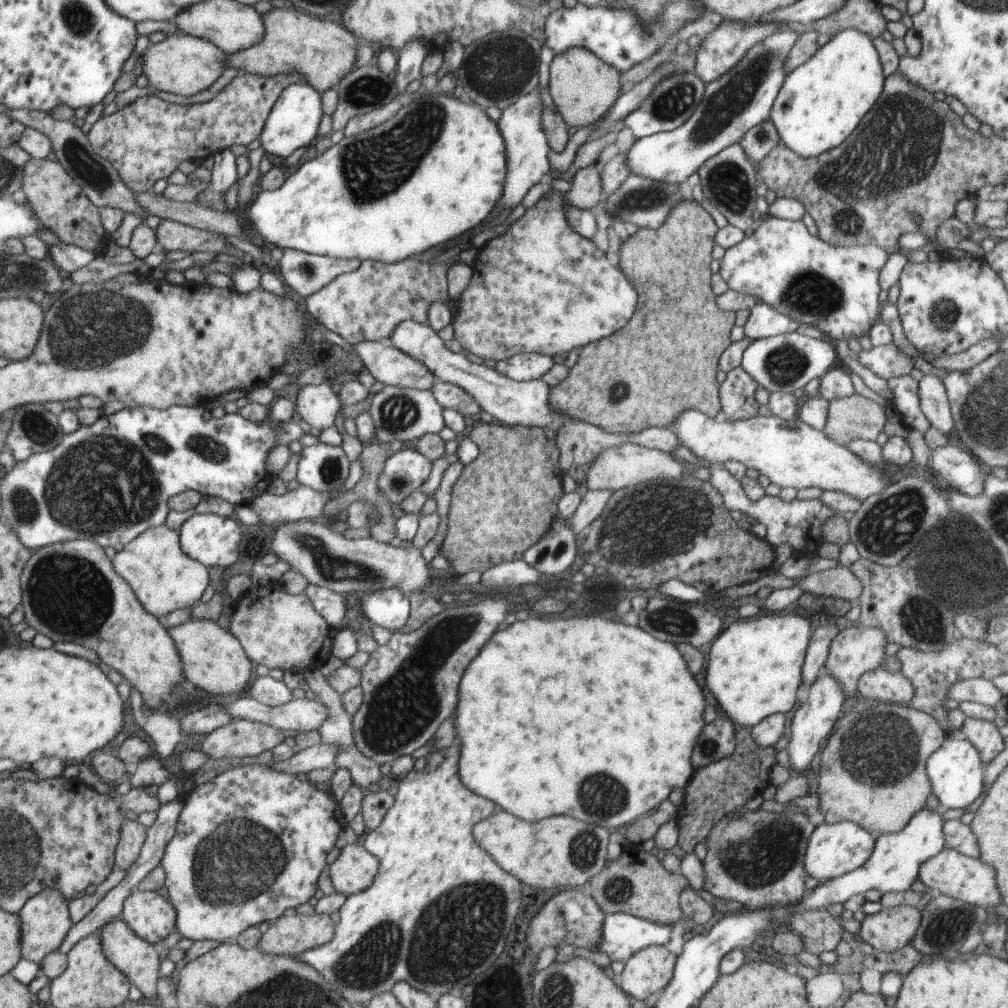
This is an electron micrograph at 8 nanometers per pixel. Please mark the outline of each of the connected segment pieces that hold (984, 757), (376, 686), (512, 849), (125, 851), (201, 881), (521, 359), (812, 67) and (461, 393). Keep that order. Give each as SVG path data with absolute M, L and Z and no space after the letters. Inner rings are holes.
M967 717L959 731L980 754L980 760L986 767L1005 749L1004 738L999 732L999 724Z
M482 600L476 604L449 605L428 618L420 628L402 634L392 633L392 638L385 646L377 646L370 654L368 664L362 670L361 688L363 691L362 705L352 716L352 736L361 754L372 758L376 764L392 764L402 756L411 756L415 750L425 746L436 730L456 710L458 704L458 684L466 672L470 660L480 652L482 646L492 638L492 634L502 627L506 615L516 612L514 602L510 600Z
M500 810L492 818L474 826L475 840L490 856L528 886L542 890L582 888L599 874L607 862L612 830L578 822L568 816L552 816L540 822L524 822Z
M128 820L122 827L122 839L115 852L115 865L120 870L128 871L139 861L146 841L146 828L138 820Z
M257 764L231 768L214 778L214 780L206 782L206 784L200 784L200 786L196 786L194 790L189 792L186 804L184 804L184 808L180 812L176 834L168 842L160 864L165 873L165 886L168 888L169 900L178 910L179 920L176 920L176 925L179 926L177 930L182 938L193 941L214 940L223 943L235 941L248 928L259 926L262 922L277 920L289 908L295 909L300 904L308 903L308 900L316 894L319 888L320 874L326 868L329 853L335 848L338 835L344 829L342 812L339 811L336 802L331 793L312 786L308 781L302 782L302 780L298 780L298 778L289 774L276 772L270 766Z
M523 353L498 361L496 370L503 376L508 376L508 378L517 382L525 382L542 379L542 376L554 366L554 360L550 356Z
M845 29L801 66L787 74L772 106L772 120L780 141L801 158L818 157L840 146L860 126L882 96L885 77L873 40L855 29Z
M436 379L430 391L443 409L456 410L456 412L464 417L474 419L479 417L480 406L462 388Z

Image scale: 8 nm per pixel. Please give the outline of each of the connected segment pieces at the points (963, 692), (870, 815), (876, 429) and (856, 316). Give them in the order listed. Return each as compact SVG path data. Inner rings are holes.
M980 678L960 680L948 688L948 698L958 703L976 701L984 705L995 705L1002 697L1002 692L990 681Z
M880 702L859 715L856 720L844 720L844 724L839 724L822 750L820 776L816 776L820 781L816 788L820 800L818 809L824 814L825 822L854 821L868 833L876 832L876 836L901 832L932 796L926 762L943 744L947 734L934 716L909 705Z
M860 394L829 401L828 417L823 432L838 445L854 439L876 441L887 419L885 408Z
M768 216L752 236L745 236L736 246L726 249L721 259L726 284L735 292L756 296L761 302L776 307L780 314L798 319L799 324L812 324L820 328L834 343L850 338L862 338L878 320L880 313L879 274L889 255L878 245L832 245L819 236L812 236L801 220L786 220Z

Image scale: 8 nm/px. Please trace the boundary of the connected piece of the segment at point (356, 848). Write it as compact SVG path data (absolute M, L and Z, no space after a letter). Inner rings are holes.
M347 844L328 870L335 892L352 896L370 888L379 861L362 844Z

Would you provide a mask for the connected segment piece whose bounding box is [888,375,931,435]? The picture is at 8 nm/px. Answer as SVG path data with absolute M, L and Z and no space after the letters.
M910 375L894 377L888 381L894 398L890 403L893 411L907 428L915 429L922 435L931 428L930 422L922 413L918 398L918 383Z

